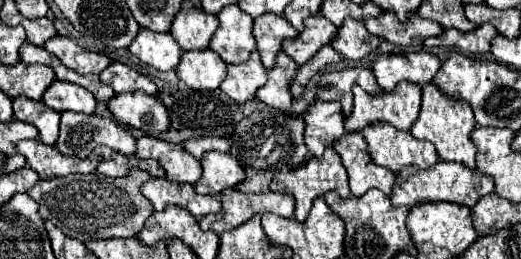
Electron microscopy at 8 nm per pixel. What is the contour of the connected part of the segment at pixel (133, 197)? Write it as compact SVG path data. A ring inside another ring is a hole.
M133 171L129 179L113 179L99 173L67 175L61 179L39 181L29 195L39 203L39 215L45 221L55 223L65 235L87 243L91 239L131 239L137 237L147 217L151 217L151 201L143 197L143 183L153 177L147 171Z

